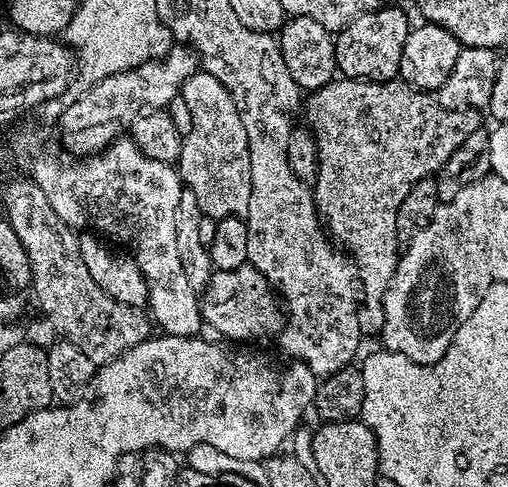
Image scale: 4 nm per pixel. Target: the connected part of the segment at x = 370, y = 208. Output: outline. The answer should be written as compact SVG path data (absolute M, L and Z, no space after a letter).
M335 79L326 86L311 92L306 98L304 101L304 109L306 105L306 121L304 121L304 125L314 134L316 151L318 152L318 176L312 182L312 192L314 194L314 202L318 208L318 216L322 218L323 226L328 230L329 236L345 250L350 260L353 261L354 268L358 271L358 280L360 282L358 322L360 323L360 331L367 338L377 338L384 327L384 311L386 310L384 299L386 298L388 287L392 283L392 275L396 271L400 256L400 238L396 231L396 215L400 211L400 203L404 203L404 195L408 195L408 191L412 191L412 187L416 187L416 183L420 183L420 179L434 177L438 170L444 167L444 163L448 163L448 155L452 155L452 151L456 151L456 147L460 147L460 143L464 143L464 139L468 139L468 135L472 135L472 131L480 128L480 121L478 121L480 113L476 109L440 107L437 96L415 89L414 86L406 84L401 79L392 81Z

